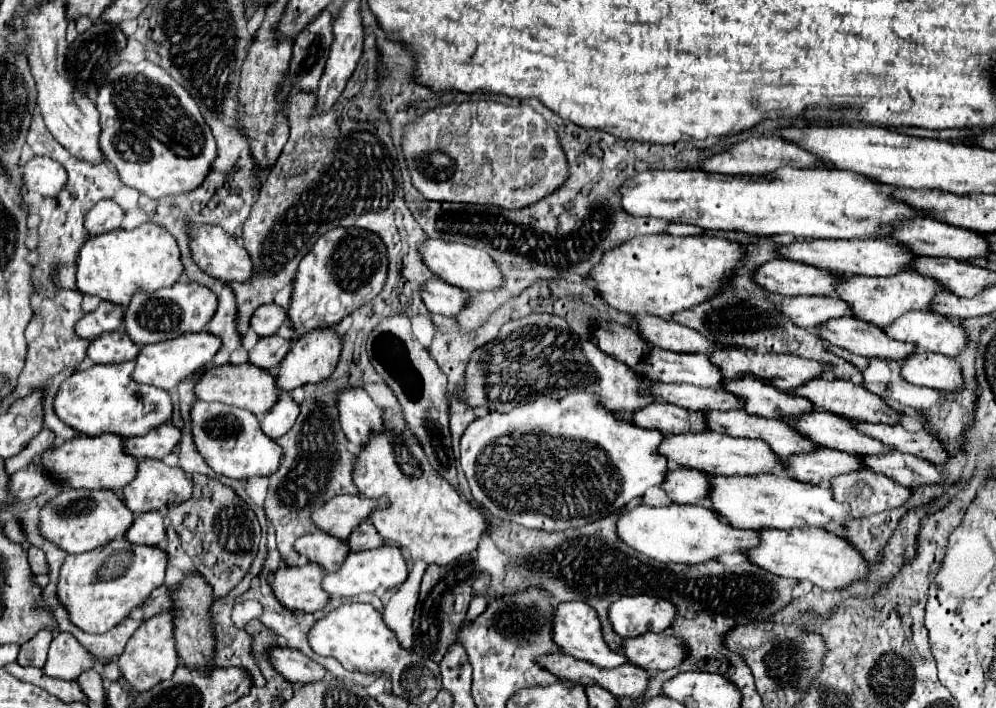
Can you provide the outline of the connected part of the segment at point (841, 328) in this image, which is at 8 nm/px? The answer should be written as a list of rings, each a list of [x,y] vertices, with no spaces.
[[[853,317],[829,319],[817,327],[817,335],[831,345],[837,345],[863,357],[883,357],[899,361],[903,353],[915,351],[915,345],[891,341],[879,327],[867,325],[865,321]]]

